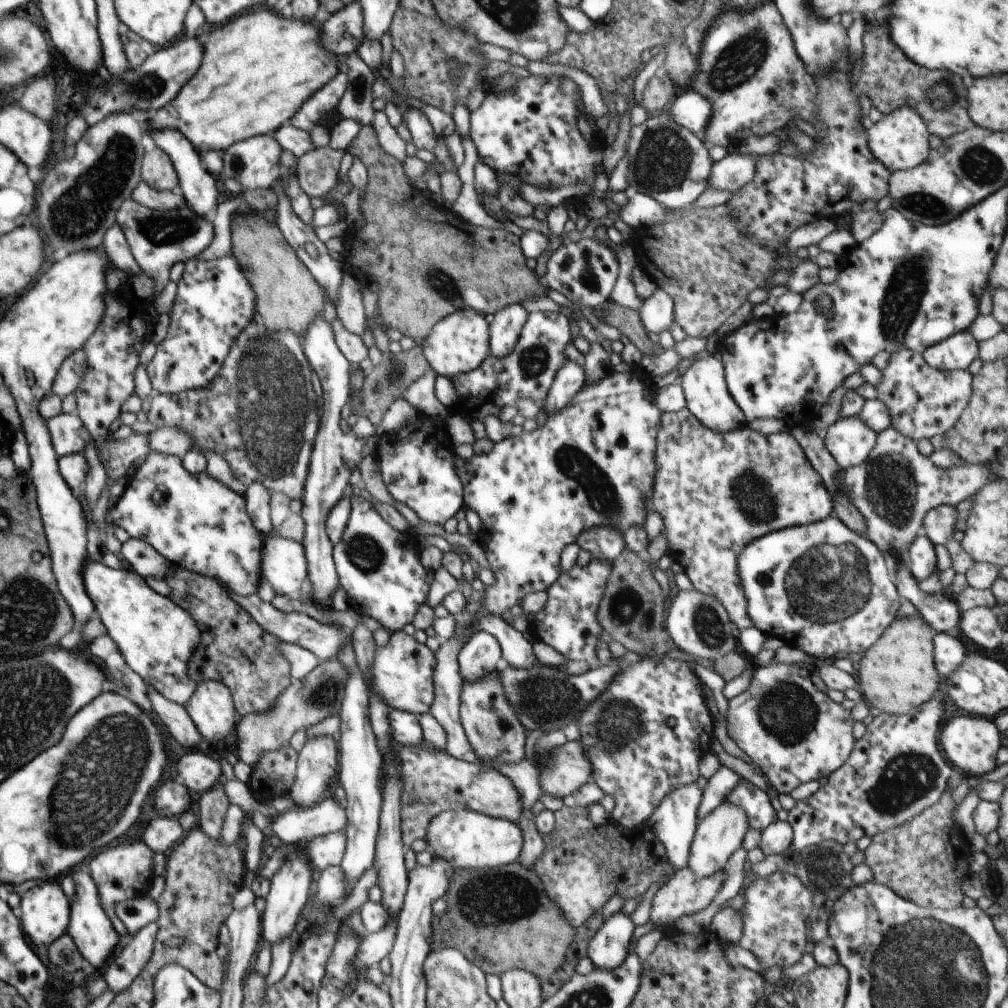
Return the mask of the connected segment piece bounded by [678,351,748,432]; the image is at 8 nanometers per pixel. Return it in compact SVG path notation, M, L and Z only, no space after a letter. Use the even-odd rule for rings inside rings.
M706 351L696 355L696 360L682 374L678 383L685 394L685 406L706 428L711 428L716 432L732 432L747 425L744 413L730 396L725 380L724 365L719 355L709 354Z

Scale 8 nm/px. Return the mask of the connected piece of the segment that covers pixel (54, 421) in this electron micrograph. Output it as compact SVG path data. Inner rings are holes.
M60 413L47 422L55 452L59 453L60 457L83 452L93 441L77 413Z

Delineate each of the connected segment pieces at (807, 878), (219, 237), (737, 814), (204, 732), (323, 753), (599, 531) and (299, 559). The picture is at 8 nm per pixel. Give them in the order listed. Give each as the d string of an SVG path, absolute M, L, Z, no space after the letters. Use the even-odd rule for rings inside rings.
M823 840L820 844L804 848L800 852L790 849L779 855L765 856L762 862L753 864L752 872L760 878L766 878L775 872L787 872L800 879L800 882L812 892L813 908L810 915L812 939L815 944L822 942L826 946L832 946L832 937L829 935L827 923L834 908L835 902L851 887L855 885L852 881L852 863L850 856L844 852L842 844L836 840Z
M239 195L218 204L216 219L212 222L214 226L214 239L206 250L203 250L196 256L197 260L209 261L230 255L232 252L231 217L240 204L242 204L242 201L243 198Z
M732 802L717 806L708 816L697 820L696 832L690 846L690 856L688 856L688 868L697 877L712 876L712 873L723 870L728 858L742 846L742 840L749 828L748 816L742 808L738 808Z
M223 681L198 684L198 690L184 706L204 739L224 740L236 724L236 720L230 720L230 689Z
M314 736L304 743L302 750L298 753L296 765L296 776L294 784L290 788L290 792L286 796L290 798L297 808L312 808L314 807L322 794L332 785L331 778L338 770L338 743L337 737L332 736Z
M594 526L584 530L576 544L588 550L596 560L613 562L625 548L624 533L612 526Z
M264 537L260 550L261 578L266 578L278 595L295 598L304 591L308 583L309 568L304 545L292 539Z

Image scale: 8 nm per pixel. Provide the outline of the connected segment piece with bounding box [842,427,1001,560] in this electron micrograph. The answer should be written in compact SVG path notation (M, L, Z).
M894 427L878 433L877 443L862 464L842 471L842 481L851 502L866 519L866 537L889 557L906 558L908 546L923 533L922 522L926 512L942 505L956 506L973 499L984 486L1001 478L990 466L982 463L962 463L949 468L937 467L929 457L922 455L916 442L902 436Z

